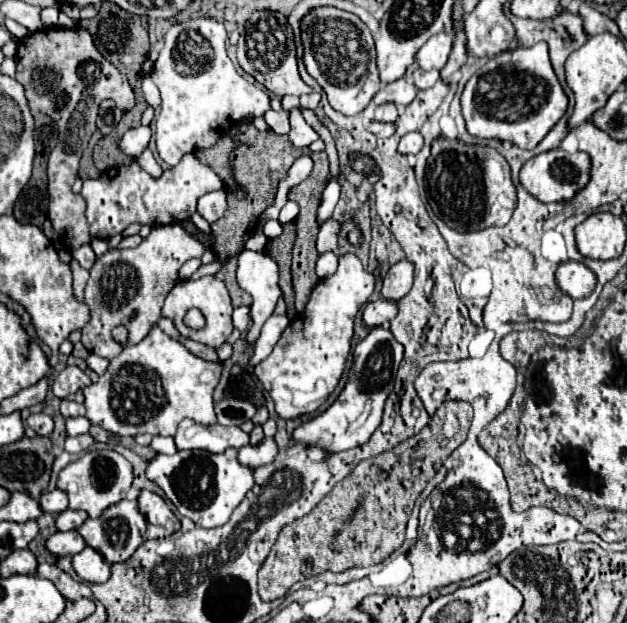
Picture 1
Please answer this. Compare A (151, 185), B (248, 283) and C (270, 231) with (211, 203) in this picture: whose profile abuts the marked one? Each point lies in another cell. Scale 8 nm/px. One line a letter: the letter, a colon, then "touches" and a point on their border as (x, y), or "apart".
A: touches (207, 193)
B: apart
C: apart

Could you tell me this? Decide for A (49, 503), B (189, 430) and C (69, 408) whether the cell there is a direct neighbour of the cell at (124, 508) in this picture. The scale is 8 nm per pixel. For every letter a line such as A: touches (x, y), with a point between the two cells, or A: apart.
A: apart
B: apart
C: apart

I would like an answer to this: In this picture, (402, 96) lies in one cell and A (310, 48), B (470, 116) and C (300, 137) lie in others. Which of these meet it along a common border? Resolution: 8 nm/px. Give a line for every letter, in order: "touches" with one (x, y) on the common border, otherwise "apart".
A: touches (376, 92)
B: apart
C: apart

